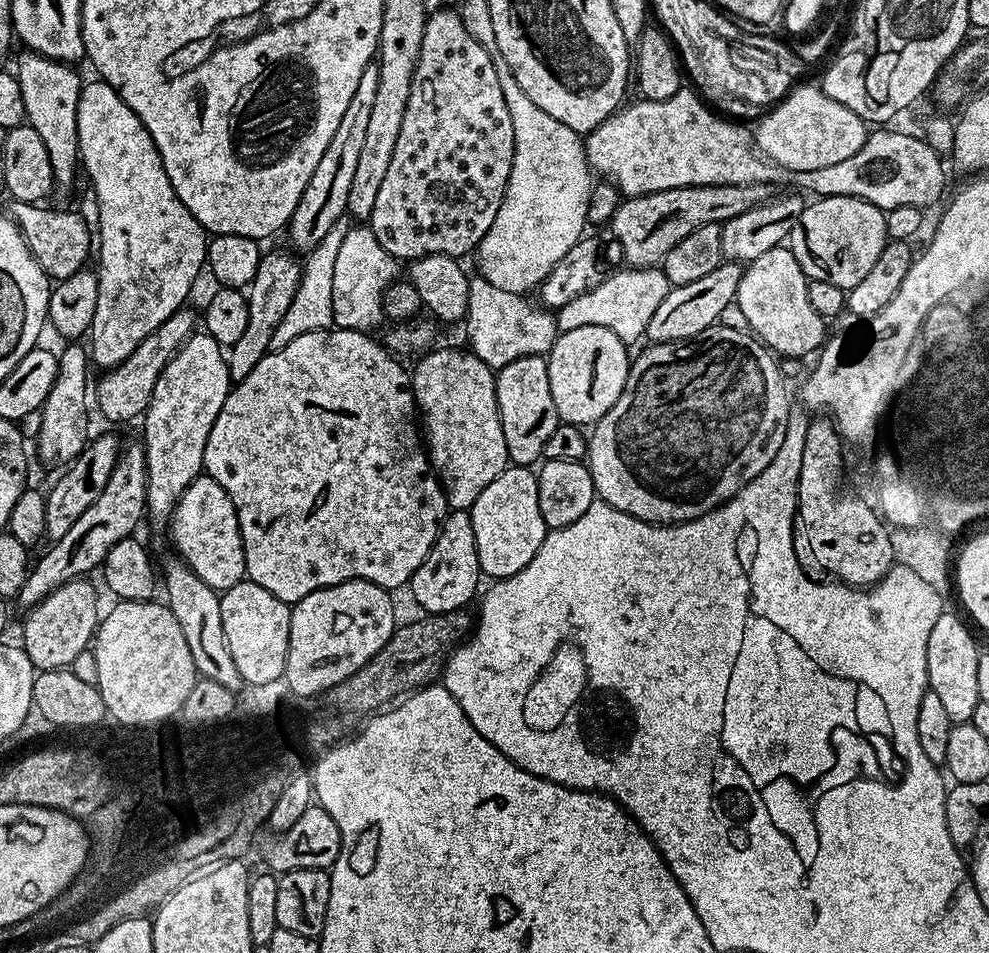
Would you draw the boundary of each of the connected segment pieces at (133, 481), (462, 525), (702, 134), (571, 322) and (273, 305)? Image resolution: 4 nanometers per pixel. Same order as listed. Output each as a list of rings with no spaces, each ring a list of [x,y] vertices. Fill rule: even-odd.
[[[136,442],[123,449],[116,463],[110,482],[106,482],[106,490],[98,494],[94,506],[82,513],[82,518],[70,526],[70,531],[64,537],[49,543],[48,549],[40,556],[40,561],[33,563],[28,570],[28,577],[22,586],[18,600],[25,604],[25,609],[31,610],[45,600],[58,586],[71,580],[87,577],[103,565],[106,554],[110,554],[110,546],[122,542],[137,530],[140,519],[146,516],[146,490],[148,489],[148,471],[144,457],[143,443]]]
[[[452,510],[445,516],[434,546],[426,554],[422,566],[412,575],[412,596],[425,609],[425,613],[442,613],[463,608],[482,581],[478,546],[474,542],[474,526],[471,515],[464,510]]]
[[[681,90],[666,100],[637,99],[637,104],[629,103],[621,107],[612,119],[602,122],[595,130],[587,133],[584,140],[584,153],[588,155],[588,166],[593,173],[611,178],[625,197],[646,196],[649,192],[661,192],[671,188],[689,188],[707,184],[792,184],[800,192],[812,192],[815,197],[858,197],[887,212],[898,206],[914,206],[925,209],[936,203],[946,186],[943,159],[930,148],[919,135],[896,132],[891,128],[873,129],[854,156],[810,171],[794,171],[773,164],[766,156],[761,156],[751,131],[740,124],[731,124],[720,116],[715,116],[692,92]]]
[[[657,267],[619,269],[604,279],[598,286],[588,289],[578,298],[571,299],[566,306],[560,308],[555,315],[557,329],[560,332],[565,332],[566,330],[576,330],[580,326],[585,328],[605,326],[606,329],[614,331],[614,334],[618,335],[618,338],[624,343],[634,344],[634,341],[647,333],[650,320],[671,289],[672,285],[665,277],[663,269]]]
[[[265,251],[260,257],[258,274],[254,274],[252,283],[246,289],[248,298],[248,317],[246,318],[246,331],[242,338],[234,342],[226,352],[228,361],[228,373],[233,382],[239,382],[262,362],[262,358],[270,351],[270,338],[274,338],[274,329],[278,322],[282,322],[286,310],[290,310],[290,302],[294,302],[294,294],[300,285],[300,273],[302,264],[299,259],[295,260],[288,252]]]

